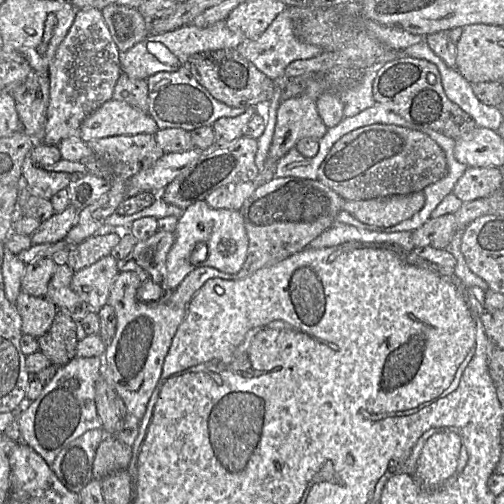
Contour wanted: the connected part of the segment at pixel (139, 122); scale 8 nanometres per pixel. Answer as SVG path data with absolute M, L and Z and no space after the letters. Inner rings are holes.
M111 99L101 105L90 114L81 124L79 137L84 142L93 139L105 138L119 135L135 135L140 133L155 134L158 126L148 112L143 112L138 108L115 99Z

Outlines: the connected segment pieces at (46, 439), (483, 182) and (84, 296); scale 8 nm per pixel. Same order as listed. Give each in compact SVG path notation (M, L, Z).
M76 356L57 368L38 398L16 412L20 440L38 453L60 482L75 493L93 479L95 453L106 435L95 403L95 385L103 376L103 369L103 357Z
M468 167L452 193L462 202L485 198L501 188L503 174L497 167Z
M108 255L76 271L71 288L91 310L98 311L108 303L111 285L118 273L117 260Z

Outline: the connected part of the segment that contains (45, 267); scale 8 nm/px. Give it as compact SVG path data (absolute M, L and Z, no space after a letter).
M41 258L30 264L27 264L21 283L22 291L35 297L46 297L48 284L57 267L57 260L63 259Z

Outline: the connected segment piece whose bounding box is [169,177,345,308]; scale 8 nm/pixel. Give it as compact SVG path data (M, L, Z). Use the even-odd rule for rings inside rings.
M275 177L269 182L259 183L239 210L244 218L248 236L247 257L242 268L237 273L228 274L213 267L197 267L170 294L169 303L187 308L193 296L207 280L239 280L303 250L311 241L333 226L337 214L343 210L344 202L340 195L318 179Z

